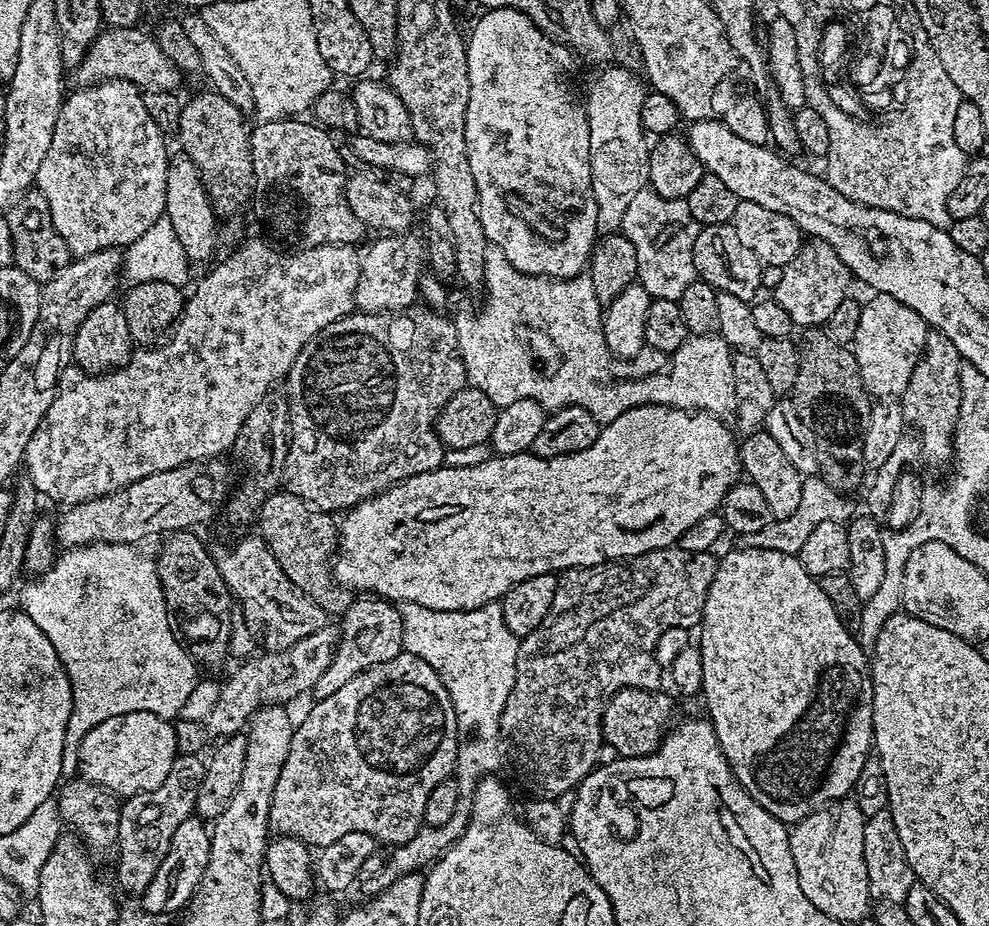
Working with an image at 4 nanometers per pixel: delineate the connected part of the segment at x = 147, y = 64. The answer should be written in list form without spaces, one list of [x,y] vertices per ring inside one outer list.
[[[105,27],[94,43],[88,47],[83,60],[76,65],[74,75],[76,84],[87,86],[98,84],[101,80],[125,80],[144,92],[179,93],[182,74],[170,58],[158,46],[155,35],[151,31],[143,32],[143,27],[110,28]]]

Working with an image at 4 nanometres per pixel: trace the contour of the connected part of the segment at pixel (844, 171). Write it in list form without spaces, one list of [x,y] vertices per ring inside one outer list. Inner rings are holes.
[[[932,48],[911,53],[907,65],[910,78],[904,116],[892,120],[888,128],[876,132],[859,117],[840,112],[819,114],[830,134],[824,176],[828,184],[852,201],[947,229],[953,221],[948,213],[948,199],[954,194],[966,163],[965,155],[954,142],[953,131],[954,114],[962,97]]]

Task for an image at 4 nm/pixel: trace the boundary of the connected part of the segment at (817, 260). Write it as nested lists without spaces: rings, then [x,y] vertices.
[[[812,238],[801,243],[798,254],[782,270],[782,279],[774,290],[774,298],[778,306],[790,314],[793,325],[800,327],[801,324],[801,329],[812,330],[827,325],[838,302],[849,295],[848,280],[850,273],[842,258],[838,258],[826,241]]]

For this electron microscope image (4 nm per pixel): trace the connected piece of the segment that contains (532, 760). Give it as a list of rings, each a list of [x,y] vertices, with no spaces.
[[[679,546],[659,548],[641,556],[631,556],[628,560],[595,564],[592,568],[570,568],[557,579],[554,602],[550,602],[550,614],[542,618],[542,626],[520,640],[518,662],[516,663],[516,677],[514,690],[510,690],[510,698],[506,698],[506,706],[502,710],[500,719],[500,744],[505,757],[512,759],[520,780],[532,791],[536,798],[561,798],[580,787],[581,782],[597,767],[600,758],[600,746],[604,743],[602,734],[602,714],[608,705],[608,699],[623,688],[641,688],[647,692],[655,692],[661,687],[662,669],[656,661],[656,647],[658,638],[671,628],[695,629],[702,618],[702,610],[706,602],[706,594],[710,590],[710,582],[714,582],[717,557],[712,552],[691,552],[682,550]]]

